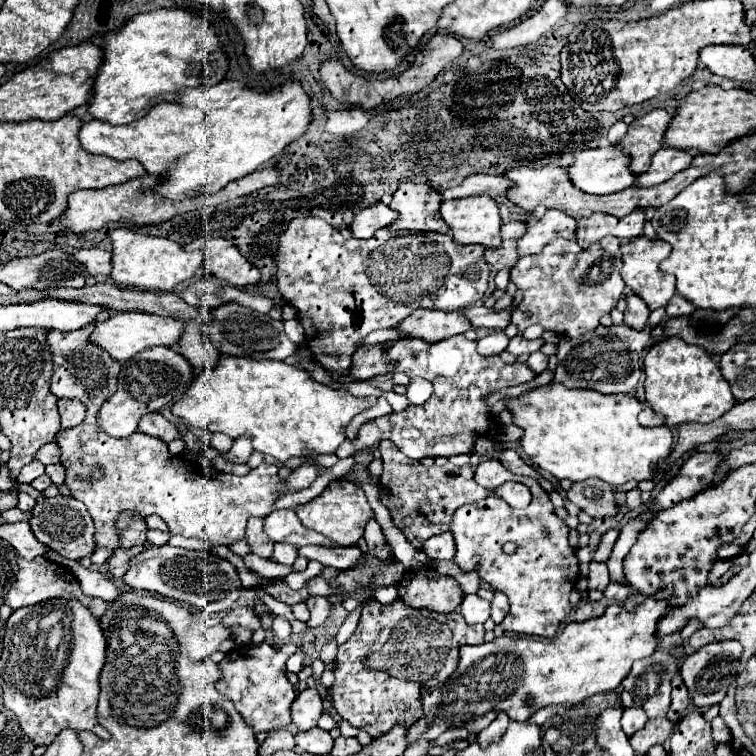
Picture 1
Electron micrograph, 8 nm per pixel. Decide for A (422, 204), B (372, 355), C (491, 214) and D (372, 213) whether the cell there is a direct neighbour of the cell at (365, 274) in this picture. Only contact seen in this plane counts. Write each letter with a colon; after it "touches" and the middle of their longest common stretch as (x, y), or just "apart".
A: touches (418, 231)
B: touches (350, 360)
C: touches (465, 244)
D: touches (372, 235)

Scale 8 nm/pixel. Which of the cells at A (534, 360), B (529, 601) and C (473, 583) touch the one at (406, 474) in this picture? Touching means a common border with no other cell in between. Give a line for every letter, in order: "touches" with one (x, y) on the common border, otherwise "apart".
A: apart
B: touches (469, 503)
C: apart

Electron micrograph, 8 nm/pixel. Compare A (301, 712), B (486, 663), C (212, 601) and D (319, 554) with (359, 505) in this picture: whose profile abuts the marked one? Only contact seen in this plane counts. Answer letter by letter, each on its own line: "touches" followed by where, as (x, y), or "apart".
A: apart
B: apart
C: apart
D: touches (346, 546)

